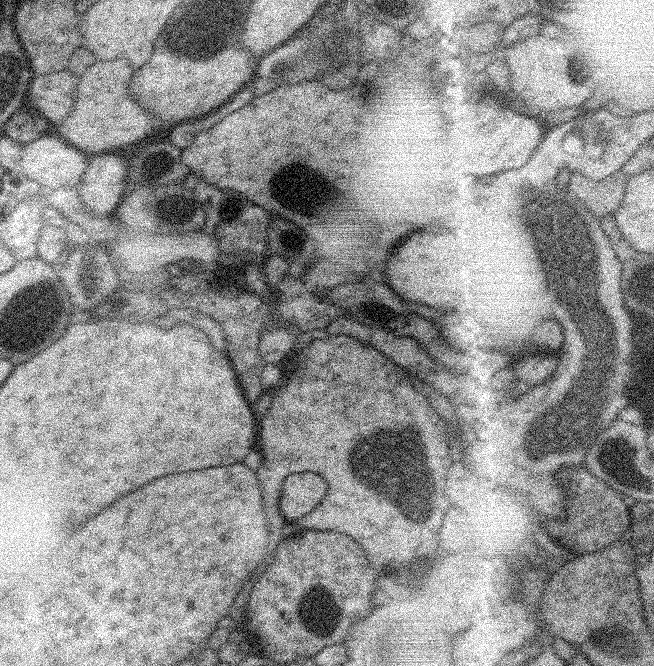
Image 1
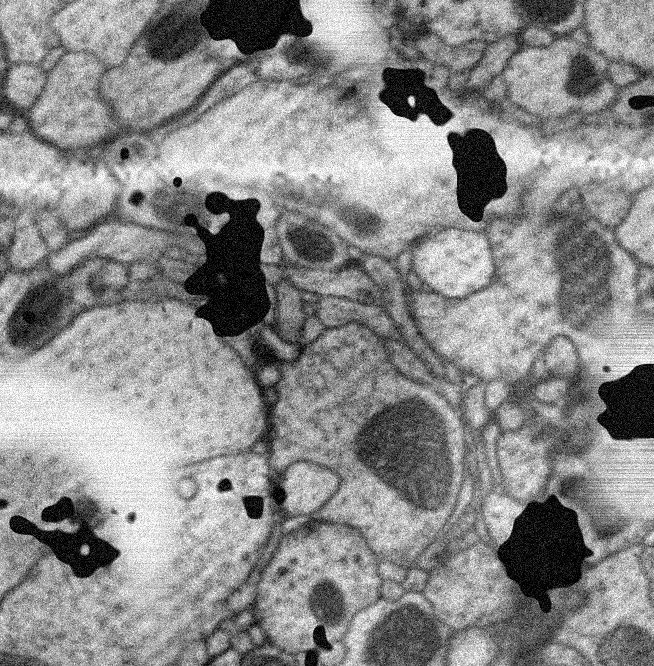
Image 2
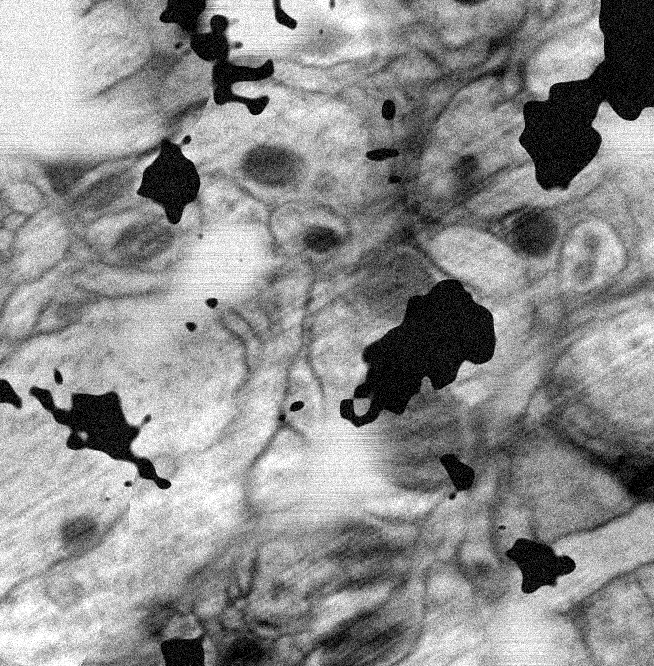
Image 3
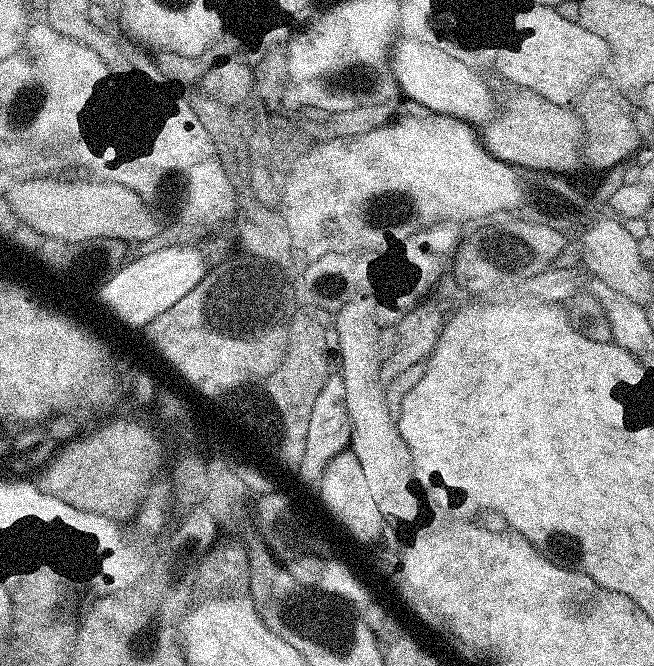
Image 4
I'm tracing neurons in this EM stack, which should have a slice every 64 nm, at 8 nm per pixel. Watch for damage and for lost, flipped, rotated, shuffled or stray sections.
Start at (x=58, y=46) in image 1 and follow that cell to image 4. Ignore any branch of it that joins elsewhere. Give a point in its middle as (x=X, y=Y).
(x=638, y=40)

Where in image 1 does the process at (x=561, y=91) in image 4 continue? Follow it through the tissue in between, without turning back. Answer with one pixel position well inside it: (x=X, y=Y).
(x=126, y=24)

